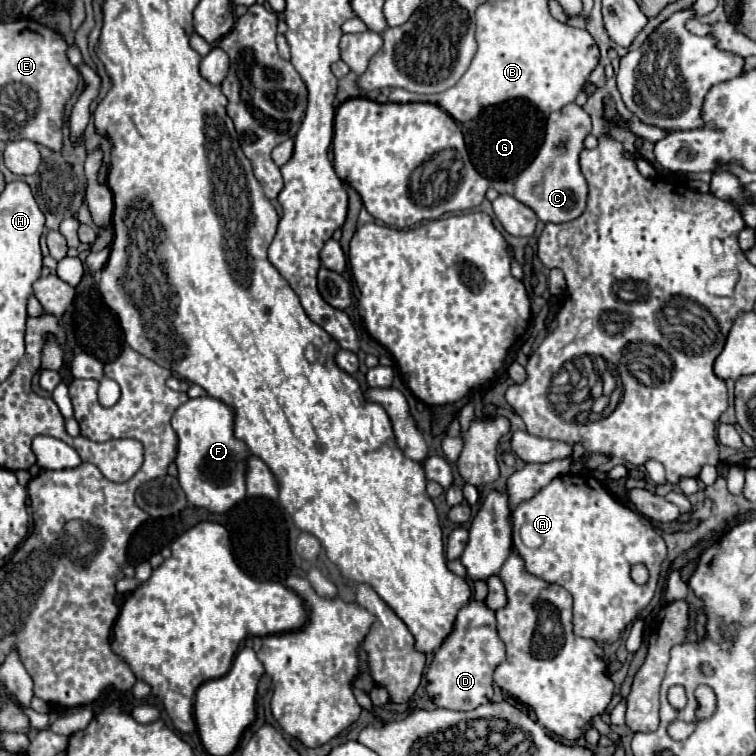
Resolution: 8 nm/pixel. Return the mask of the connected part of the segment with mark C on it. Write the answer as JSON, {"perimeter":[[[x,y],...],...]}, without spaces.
{"perimeter":[[[575,102],[549,114],[543,146],[539,148],[535,160],[515,178],[515,192],[513,192],[513,196],[521,204],[529,206],[541,222],[563,224],[583,214],[587,200],[587,180],[579,168],[579,154],[583,150],[583,140],[589,132],[591,132],[591,118]]]}

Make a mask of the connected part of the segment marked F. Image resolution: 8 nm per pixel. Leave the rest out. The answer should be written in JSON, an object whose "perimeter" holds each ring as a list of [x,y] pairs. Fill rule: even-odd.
{"perimeter":[[[211,396],[193,398],[181,404],[171,418],[171,426],[179,436],[175,458],[179,470],[179,484],[191,506],[205,508],[213,514],[227,512],[231,506],[245,498],[247,490],[245,472],[251,452],[243,440],[235,438],[233,420],[233,408]]]}

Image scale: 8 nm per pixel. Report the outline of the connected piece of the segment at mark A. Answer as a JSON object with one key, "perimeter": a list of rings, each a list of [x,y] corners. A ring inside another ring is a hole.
{"perimeter":[[[563,474],[551,480],[537,496],[517,506],[513,512],[513,544],[525,560],[527,572],[547,582],[559,584],[573,594],[573,626],[575,634],[597,642],[615,642],[621,632],[637,618],[651,602],[659,578],[661,562],[667,556],[663,538],[653,530],[651,522],[611,498],[611,494],[589,474]],[[643,564],[649,570],[649,580],[637,584],[631,578],[631,568]]]}

